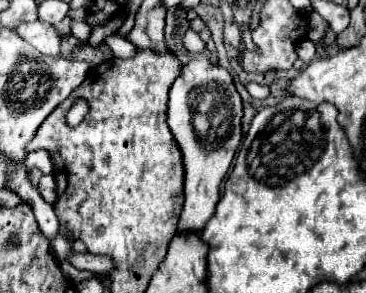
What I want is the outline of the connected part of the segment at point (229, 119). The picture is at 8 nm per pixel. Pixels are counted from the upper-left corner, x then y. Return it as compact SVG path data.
M196 54L188 64L182 66L176 82L170 88L168 102L168 126L174 134L174 140L182 148L182 158L186 164L186 202L178 222L178 232L202 230L214 214L214 208L220 200L220 184L232 164L242 138L240 118L242 100L228 70L224 70L204 54Z

